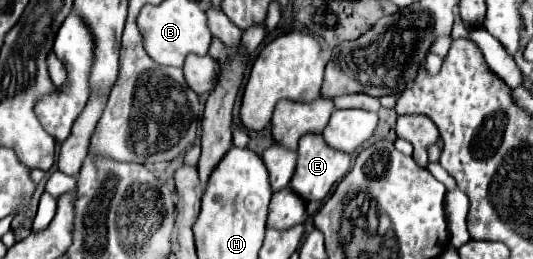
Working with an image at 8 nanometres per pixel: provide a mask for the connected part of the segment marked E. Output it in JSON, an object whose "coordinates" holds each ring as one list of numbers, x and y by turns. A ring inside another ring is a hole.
{"coordinates":[[305,134,299,140,299,148,297,148,297,166,295,166,295,174,289,182,289,188,301,196,305,202,309,200,323,200,329,190,333,188,333,184,337,184,351,168,351,156,339,150,333,150,325,144,323,136,319,134]]}

